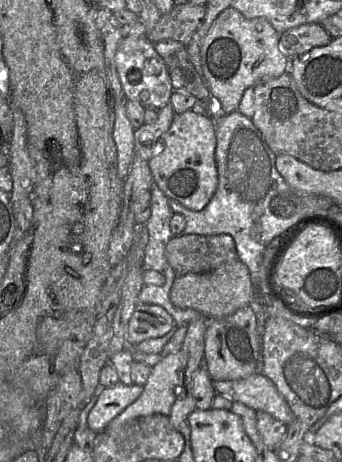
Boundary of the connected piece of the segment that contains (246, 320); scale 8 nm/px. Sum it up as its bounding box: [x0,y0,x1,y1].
[204,306,261,381]

